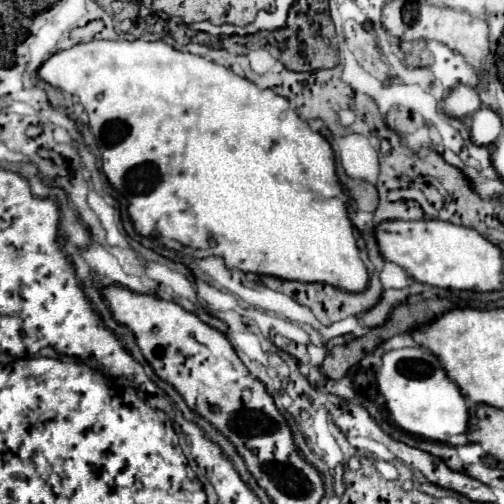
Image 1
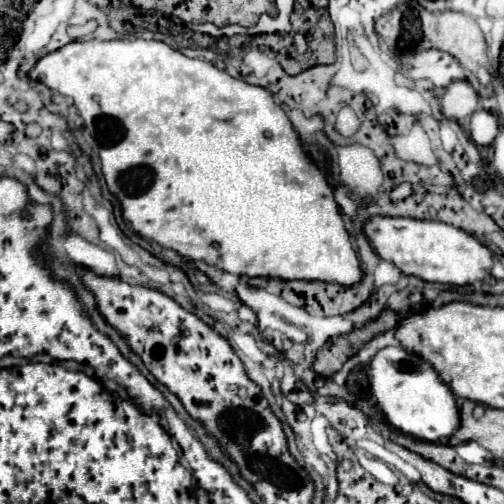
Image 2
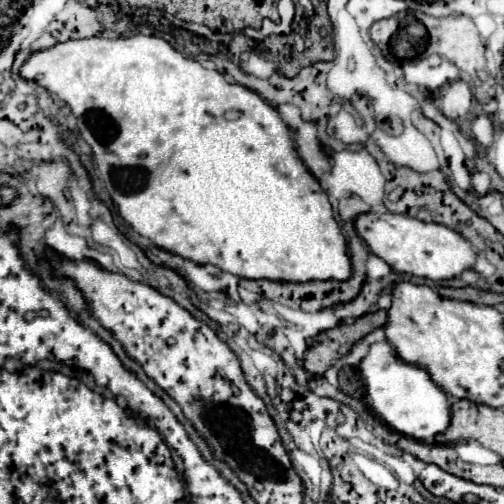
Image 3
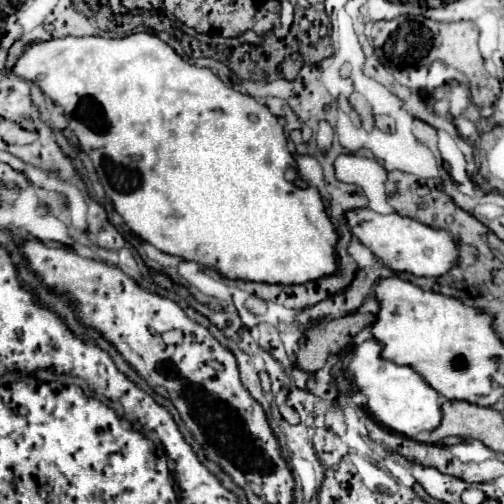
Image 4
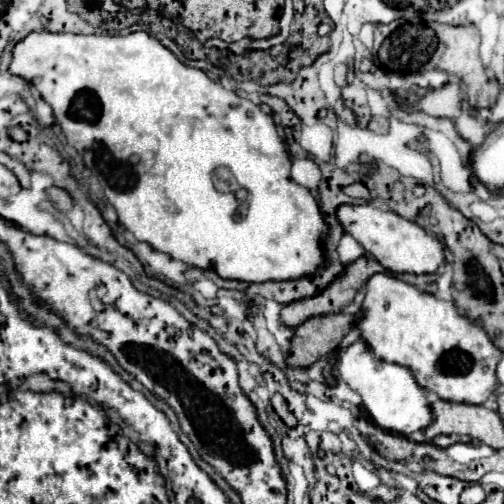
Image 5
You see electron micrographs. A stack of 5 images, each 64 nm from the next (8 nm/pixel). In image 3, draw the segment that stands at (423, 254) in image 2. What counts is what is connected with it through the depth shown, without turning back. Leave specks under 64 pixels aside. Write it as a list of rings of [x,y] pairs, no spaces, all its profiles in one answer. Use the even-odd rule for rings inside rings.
[[[390,212],[362,214],[356,220],[356,232],[378,258],[382,258],[392,266],[392,270],[400,274],[422,276],[428,280],[460,278],[464,272],[474,268],[478,258],[476,252],[472,250],[472,244],[460,232],[444,224],[422,222],[402,214],[390,214]]]

